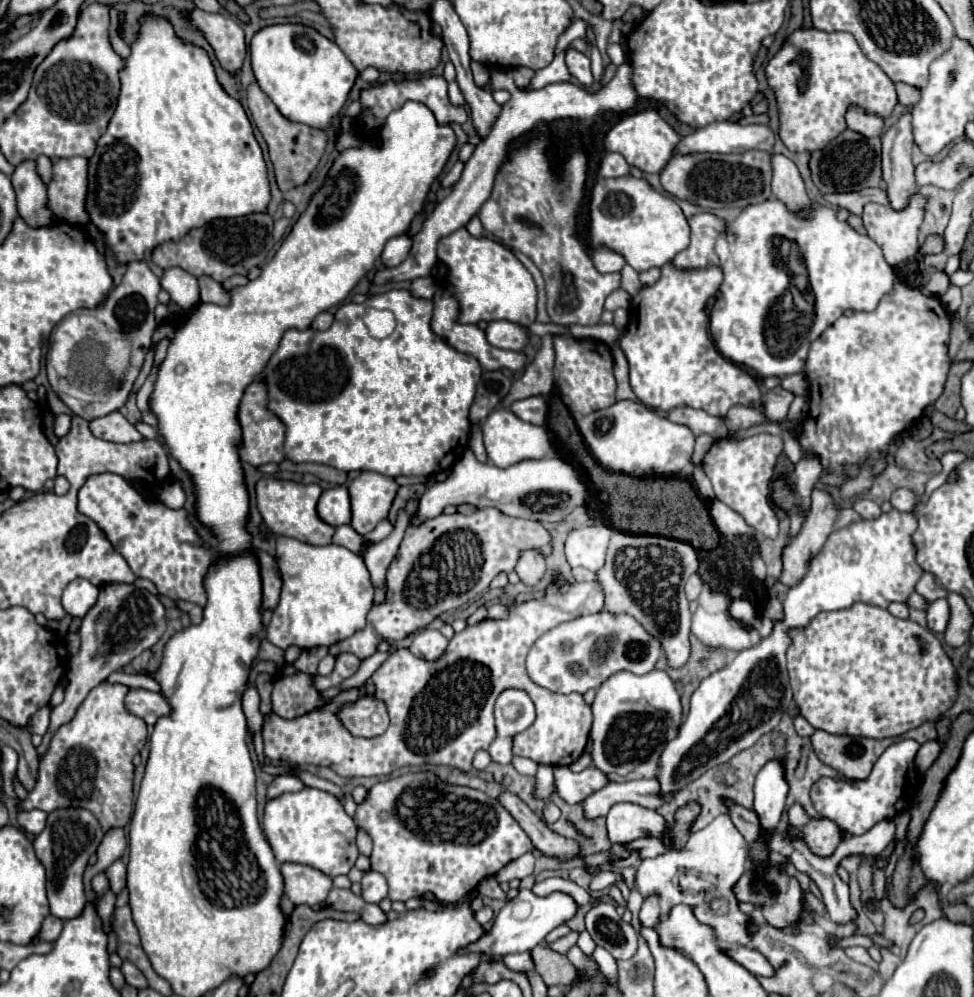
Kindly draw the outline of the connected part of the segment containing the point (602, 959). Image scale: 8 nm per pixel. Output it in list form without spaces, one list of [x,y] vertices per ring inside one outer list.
[[[596,947],[592,957],[600,965],[600,971],[608,977],[608,981],[616,981],[616,959],[606,949],[602,949],[602,947]]]

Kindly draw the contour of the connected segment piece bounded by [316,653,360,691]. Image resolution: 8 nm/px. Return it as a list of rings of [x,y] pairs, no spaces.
[[[342,653],[342,657],[337,657],[334,669],[328,677],[316,677],[316,689],[328,689],[344,681],[348,675],[356,673],[360,667],[360,659],[352,653]]]

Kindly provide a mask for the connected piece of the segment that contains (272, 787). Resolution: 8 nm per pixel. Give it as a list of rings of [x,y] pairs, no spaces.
[[[282,775],[282,777],[276,777],[270,785],[268,785],[268,791],[266,791],[266,799],[274,799],[282,793],[288,793],[288,791],[300,791],[304,789],[304,783],[294,777],[294,775]]]

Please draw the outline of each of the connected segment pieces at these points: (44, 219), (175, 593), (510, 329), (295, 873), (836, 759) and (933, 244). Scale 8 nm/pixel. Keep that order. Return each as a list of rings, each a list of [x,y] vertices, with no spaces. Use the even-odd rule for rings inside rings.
[[[22,161],[12,173],[12,185],[18,197],[18,213],[28,221],[28,225],[50,225],[56,221],[54,213],[48,209],[46,185],[36,173],[34,161]]]
[[[112,473],[88,477],[78,493],[78,509],[104,529],[106,537],[122,553],[136,577],[152,581],[160,595],[198,603],[200,607],[204,605],[204,573],[214,561],[216,551],[202,547],[202,539],[186,519],[184,509],[174,511],[164,509],[160,503],[144,501],[128,481]]]
[[[492,321],[492,323],[488,323],[486,339],[494,347],[520,351],[528,341],[528,333],[522,325],[516,325],[510,321]]]
[[[282,863],[280,873],[284,877],[284,891],[294,905],[312,907],[316,903],[324,903],[332,889],[332,879],[308,865]]]
[[[814,731],[812,747],[818,759],[846,779],[866,779],[880,753],[898,739],[868,739],[852,735],[832,735],[826,731]]]
[[[928,235],[926,241],[922,243],[920,253],[922,255],[934,255],[934,253],[942,253],[944,251],[944,237],[942,235]]]

